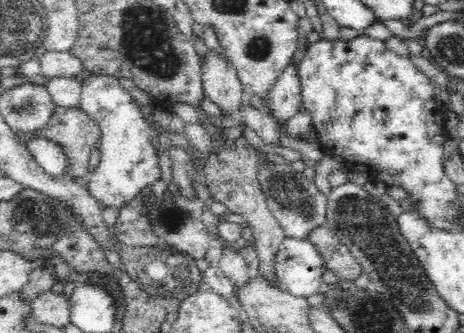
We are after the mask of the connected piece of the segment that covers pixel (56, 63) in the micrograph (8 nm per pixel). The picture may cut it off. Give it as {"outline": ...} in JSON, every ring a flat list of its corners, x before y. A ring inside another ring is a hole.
{"outline":[[46,51,38,60,41,66,40,73,49,79,57,77,76,78,84,69,83,62,70,51]]}

